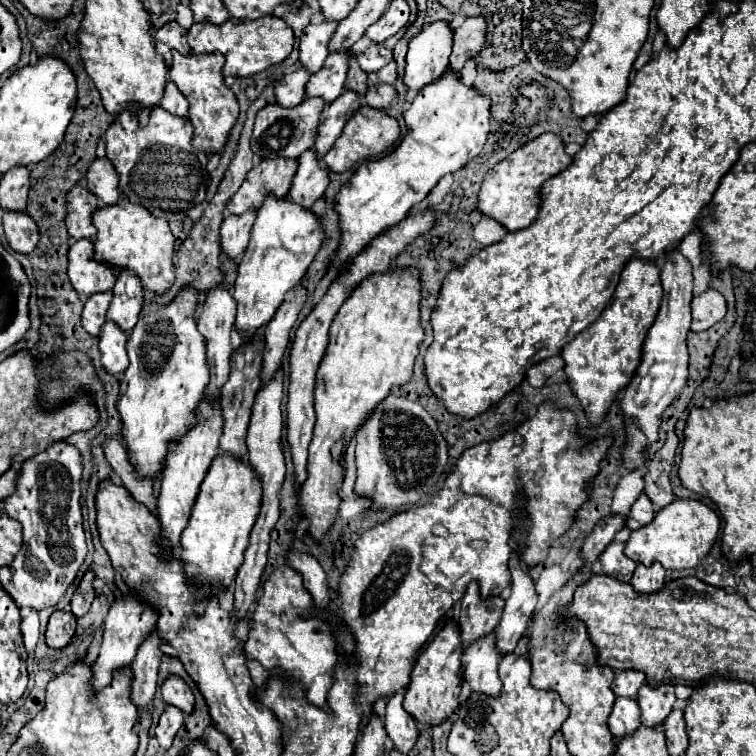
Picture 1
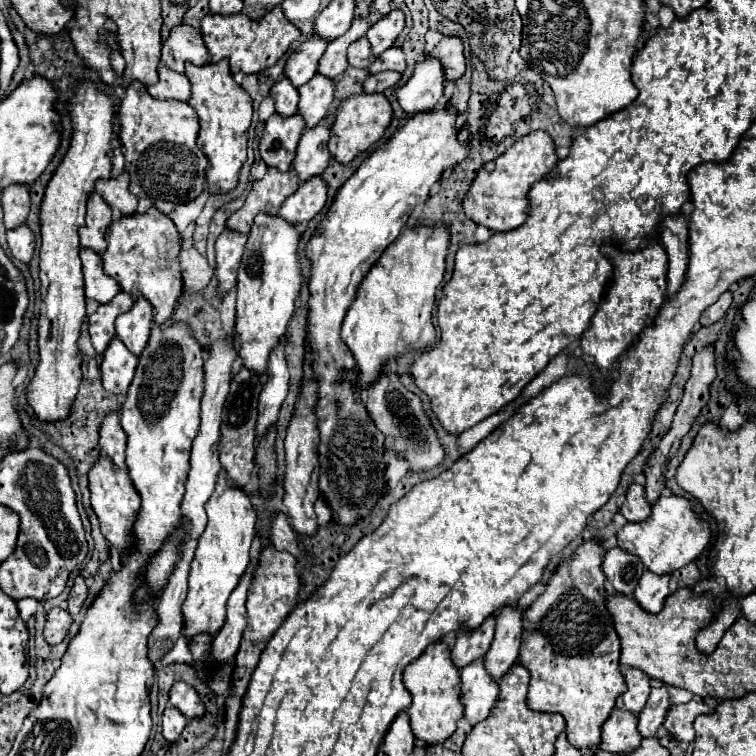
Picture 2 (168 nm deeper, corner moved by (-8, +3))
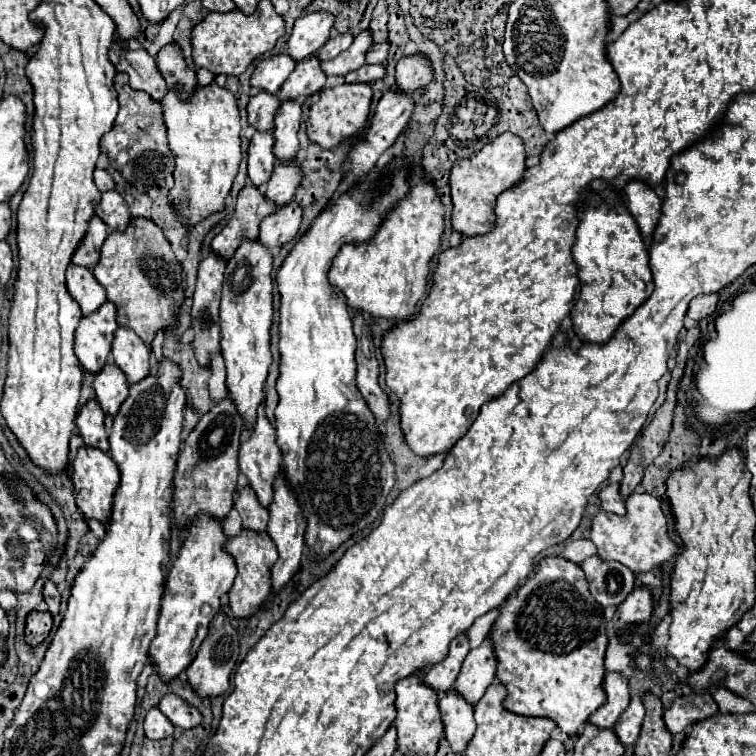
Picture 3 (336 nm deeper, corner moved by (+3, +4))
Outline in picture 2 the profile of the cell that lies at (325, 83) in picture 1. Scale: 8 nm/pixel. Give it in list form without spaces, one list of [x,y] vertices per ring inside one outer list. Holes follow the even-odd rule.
[[[316,74],[308,84],[300,86],[300,104],[298,112],[304,116],[306,126],[316,126],[328,112],[330,104],[334,102],[336,80],[328,80],[326,76]]]

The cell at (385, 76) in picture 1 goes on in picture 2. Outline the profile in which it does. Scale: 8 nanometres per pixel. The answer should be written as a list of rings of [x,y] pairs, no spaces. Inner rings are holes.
[[[392,46],[386,52],[382,52],[376,62],[370,64],[370,74],[378,74],[378,72],[384,72],[384,70],[394,70],[394,72],[402,74],[404,68],[406,68],[406,62],[404,62],[402,50]]]

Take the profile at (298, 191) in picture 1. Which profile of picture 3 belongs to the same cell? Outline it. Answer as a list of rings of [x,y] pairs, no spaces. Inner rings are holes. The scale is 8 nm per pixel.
[[[289,203],[261,221],[259,241],[267,249],[279,249],[291,239],[295,239],[299,225],[301,225],[301,207],[297,203]]]

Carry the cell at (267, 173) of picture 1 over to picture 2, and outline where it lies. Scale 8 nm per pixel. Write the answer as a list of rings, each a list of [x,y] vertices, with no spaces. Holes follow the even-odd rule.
[[[268,168],[264,178],[256,180],[252,184],[252,190],[244,202],[244,206],[240,210],[236,210],[230,218],[228,218],[228,228],[238,230],[248,234],[252,220],[256,218],[258,212],[268,212],[268,214],[276,214],[280,210],[280,204],[296,192],[298,188],[298,176],[296,172],[288,170],[288,172],[280,172],[278,168]]]

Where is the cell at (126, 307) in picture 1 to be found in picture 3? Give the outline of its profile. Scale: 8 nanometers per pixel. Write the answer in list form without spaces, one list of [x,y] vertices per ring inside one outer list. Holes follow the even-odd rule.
[[[119,327],[115,331],[111,355],[113,355],[113,363],[125,373],[129,385],[149,375],[149,349],[127,327]]]

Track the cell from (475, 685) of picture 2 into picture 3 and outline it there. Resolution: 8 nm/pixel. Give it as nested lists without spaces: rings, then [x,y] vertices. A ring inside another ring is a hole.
[[[451,689],[439,697],[439,711],[445,725],[445,739],[449,741],[453,753],[461,755],[475,733],[473,707]]]

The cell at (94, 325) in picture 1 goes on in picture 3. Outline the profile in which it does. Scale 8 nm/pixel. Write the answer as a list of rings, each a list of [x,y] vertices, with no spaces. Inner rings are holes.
[[[109,301],[81,319],[75,331],[75,355],[87,373],[97,375],[109,363],[115,329],[115,309]]]

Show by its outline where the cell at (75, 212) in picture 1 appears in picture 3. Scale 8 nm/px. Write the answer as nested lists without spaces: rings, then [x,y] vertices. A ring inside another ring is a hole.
[[[93,217],[83,243],[77,247],[77,251],[73,255],[73,265],[93,269],[97,265],[99,249],[101,249],[105,239],[107,239],[107,225],[99,217]]]

